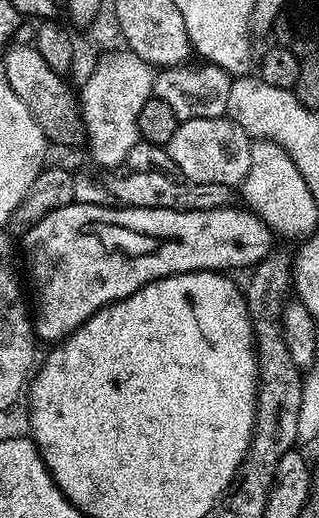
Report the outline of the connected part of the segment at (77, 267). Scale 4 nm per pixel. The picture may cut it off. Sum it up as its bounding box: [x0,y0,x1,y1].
[19,201,275,343]

